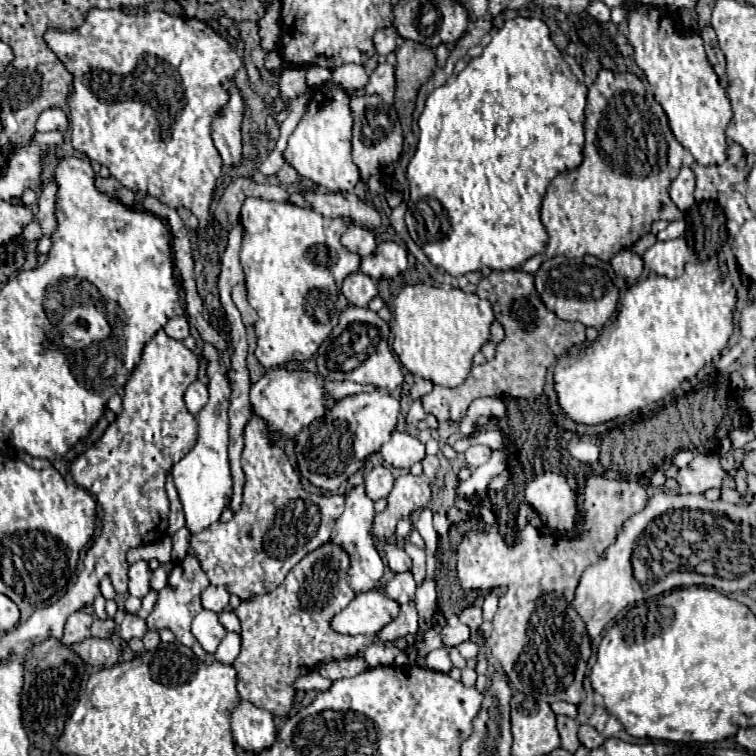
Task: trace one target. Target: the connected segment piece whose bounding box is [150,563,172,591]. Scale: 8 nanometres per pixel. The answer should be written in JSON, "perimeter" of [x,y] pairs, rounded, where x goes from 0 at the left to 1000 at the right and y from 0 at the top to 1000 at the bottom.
{"perimeter":[[[217,745],[217,747],[212,747],[212,750],[201,758],[201,769],[198,769],[198,774],[201,774],[204,782],[212,782],[212,779],[220,774],[220,766],[222,766],[225,753],[228,753],[225,745]]]}

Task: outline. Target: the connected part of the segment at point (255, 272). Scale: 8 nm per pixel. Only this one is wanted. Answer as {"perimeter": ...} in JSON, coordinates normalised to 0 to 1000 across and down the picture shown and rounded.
{"perimeter":[[[331,261],[331,263],[323,266],[320,282],[317,282],[317,295],[323,298],[323,306],[325,306],[323,319],[320,319],[320,332],[317,332],[317,348],[320,348],[323,361],[325,361],[328,401],[331,401],[331,403],[339,409],[339,414],[341,414],[341,425],[339,425],[339,430],[336,430],[339,454],[341,454],[341,459],[339,459],[339,472],[341,472],[341,478],[344,478],[352,488],[360,488],[360,485],[370,485],[370,483],[376,483],[376,480],[381,480],[381,478],[386,478],[386,475],[399,475],[399,478],[402,478],[402,475],[415,472],[418,464],[421,464],[421,459],[426,456],[426,451],[429,451],[429,448],[437,443],[437,438],[444,433],[450,411],[458,409],[458,403],[460,403],[458,393],[450,388],[450,377],[452,377],[450,372],[455,372],[458,364],[474,358],[474,353],[476,353],[476,337],[474,337],[474,335],[463,335],[463,332],[450,321],[450,313],[452,313],[452,308],[458,306],[458,295],[455,295],[452,290],[434,290],[434,287],[429,287],[429,284],[413,279],[413,276],[399,276],[399,274],[386,271],[386,269],[381,269],[381,266],[378,266],[378,269],[365,269],[365,266],[349,266],[349,263],[336,263],[336,261]]]}

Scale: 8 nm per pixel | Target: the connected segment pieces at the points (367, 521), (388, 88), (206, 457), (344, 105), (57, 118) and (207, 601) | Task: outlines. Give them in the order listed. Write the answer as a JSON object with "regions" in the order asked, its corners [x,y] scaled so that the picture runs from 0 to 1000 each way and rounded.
{"regions":[[[[481,639],[474,644],[466,644],[458,652],[458,673],[450,681],[450,687],[444,689],[444,708],[442,708],[442,718],[455,724],[463,734],[463,774],[471,784],[479,782],[492,782],[503,774],[505,763],[508,763],[508,745],[505,737],[500,734],[495,716],[492,716],[492,689],[495,689],[495,663],[484,655]]],[[[503,83],[492,97],[489,97],[489,107],[481,115],[484,123],[500,123],[505,126],[505,131],[519,139],[521,136],[521,118],[524,118],[524,107],[521,107],[521,86],[516,83]]],[[[267,456],[267,472],[272,478],[272,493],[275,493],[275,515],[278,515],[278,530],[272,538],[259,549],[262,552],[262,578],[257,594],[238,607],[230,620],[230,642],[235,647],[235,657],[243,668],[246,679],[246,697],[251,705],[262,705],[265,700],[272,700],[283,689],[291,687],[291,679],[302,671],[307,657],[307,626],[304,626],[304,610],[302,610],[302,536],[304,536],[304,512],[296,501],[296,493],[288,483],[288,464],[283,456]]],[[[434,115],[426,120],[415,120],[413,134],[421,134],[418,139],[413,136],[405,152],[397,157],[392,173],[381,184],[381,194],[376,197],[376,210],[402,234],[415,239],[418,245],[431,247],[434,253],[466,253],[468,245],[476,239],[476,226],[471,224],[466,213],[466,149],[463,149],[463,123],[458,123],[450,115]]],[[[61,144],[50,160],[48,160],[48,173],[87,173],[90,171],[90,157],[82,144]]],[[[278,774],[270,784],[267,784],[267,803],[270,806],[278,806],[278,808],[296,808],[299,800],[304,795],[304,784],[302,779],[296,776],[286,776],[286,774]]]]}

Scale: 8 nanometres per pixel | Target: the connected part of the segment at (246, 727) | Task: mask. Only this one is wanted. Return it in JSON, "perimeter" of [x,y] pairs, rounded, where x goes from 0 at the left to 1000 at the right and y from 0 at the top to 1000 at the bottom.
{"perimeter":[[[317,925],[307,940],[307,975],[320,993],[344,999],[365,980],[362,948],[354,940]]]}

